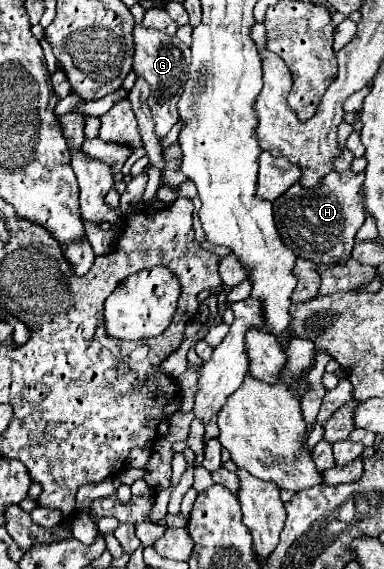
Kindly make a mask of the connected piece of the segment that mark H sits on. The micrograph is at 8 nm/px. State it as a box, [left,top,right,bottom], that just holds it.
[274,172,366,264]

